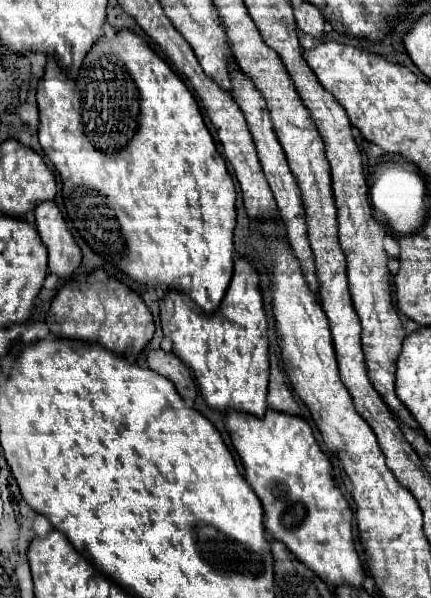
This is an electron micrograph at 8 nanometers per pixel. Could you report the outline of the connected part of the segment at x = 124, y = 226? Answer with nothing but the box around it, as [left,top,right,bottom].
[37,30,237,314]

